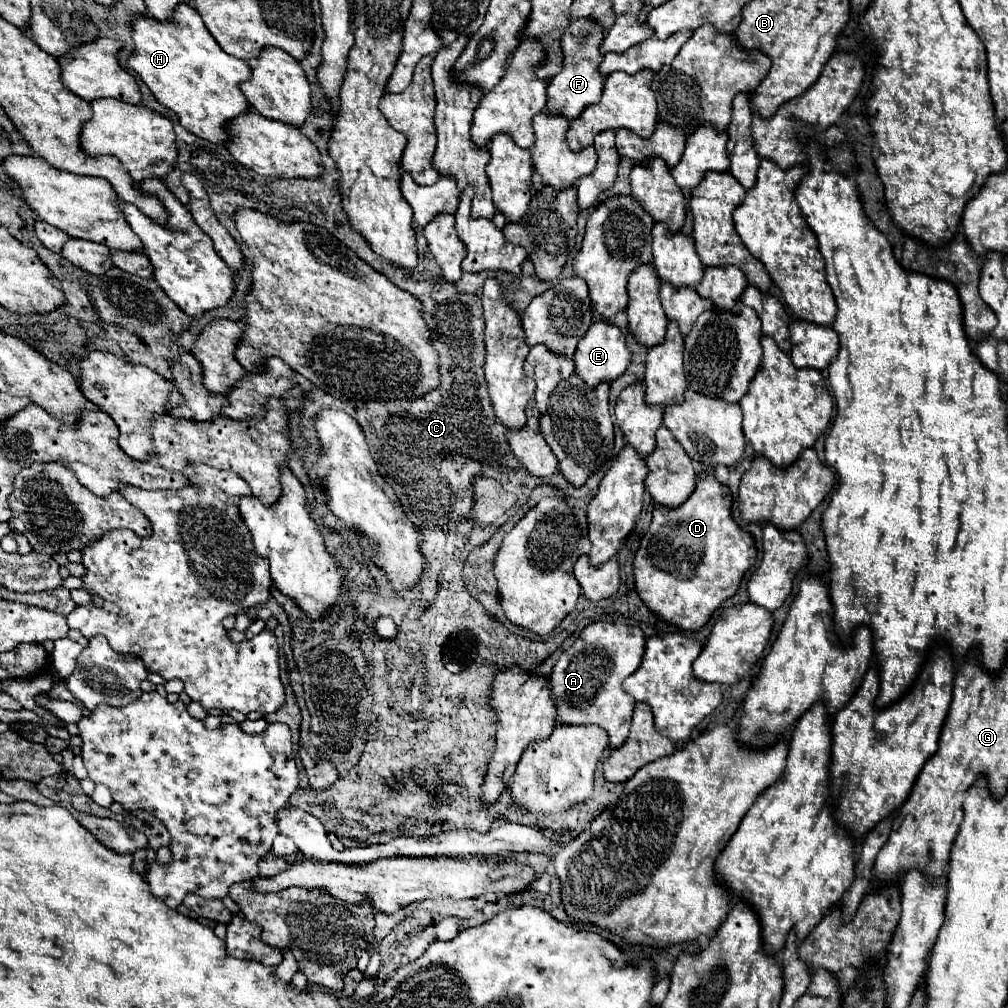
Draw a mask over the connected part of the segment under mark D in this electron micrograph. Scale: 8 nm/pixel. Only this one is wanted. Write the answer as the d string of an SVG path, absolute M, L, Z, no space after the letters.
M702 475L696 483L694 493L678 509L668 509L668 507L654 509L652 525L648 533L642 537L640 547L634 555L636 593L654 615L662 617L664 621L676 625L682 631L702 629L712 617L712 613L722 605L722 601L726 601L738 591L744 573L756 561L754 539L748 531L740 529L734 523L730 515L730 505L732 505L732 495L728 487L720 485L714 479L714 475Z

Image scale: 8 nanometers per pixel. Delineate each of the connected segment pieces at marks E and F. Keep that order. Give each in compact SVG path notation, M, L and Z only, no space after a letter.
M606 321L594 323L588 329L588 333L580 339L578 349L574 353L574 363L576 363L576 375L580 375L580 379L586 383L586 387L596 389L600 383L612 383L630 365L630 351L626 347L624 335L620 333L618 327L614 327Z
M580 19L574 21L562 35L560 39L560 47L564 53L564 67L558 75L550 77L548 83L548 103L546 103L546 113L548 115L564 115L568 121L576 119L576 115L580 115L580 111L586 105L592 105L596 101L600 101L602 95L602 85L606 75L600 75L598 65L600 65L600 43L602 43L604 35L602 29L592 25L588 19Z

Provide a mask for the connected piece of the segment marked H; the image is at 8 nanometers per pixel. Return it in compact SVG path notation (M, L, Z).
M178 3L168 21L134 13L130 27L134 51L128 57L128 67L142 77L158 103L180 117L180 125L190 133L212 143L224 143L224 125L250 109L238 87L250 77L250 65L226 55L202 23L200 13L188 3Z

